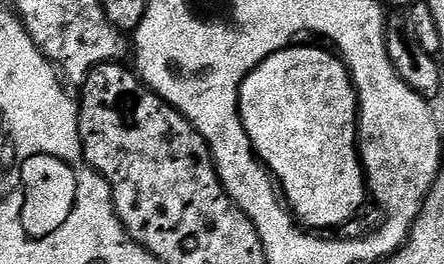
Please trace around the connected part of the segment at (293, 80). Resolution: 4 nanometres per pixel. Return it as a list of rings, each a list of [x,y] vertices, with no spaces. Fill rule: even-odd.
[[[294,44],[282,48],[259,63],[244,78],[239,88],[238,108],[242,125],[245,126],[256,156],[277,179],[286,205],[290,208],[294,217],[303,224],[331,226],[335,230],[350,219],[353,220],[362,211],[364,204],[367,202],[366,173],[363,171],[362,159],[358,152],[358,92],[354,88],[354,81],[350,77],[346,64],[343,63],[338,55],[333,52],[331,54],[315,46],[301,45]]]

